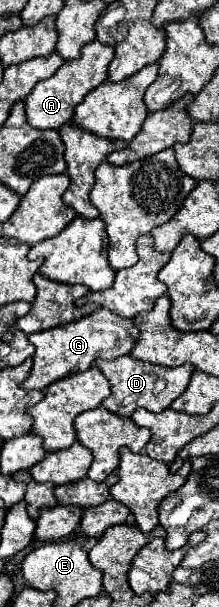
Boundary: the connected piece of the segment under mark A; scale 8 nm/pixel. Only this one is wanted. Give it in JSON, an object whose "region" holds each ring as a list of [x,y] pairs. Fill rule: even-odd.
{"region":[[[94,40],[82,48],[82,56],[78,60],[64,62],[52,78],[38,82],[34,86],[36,90],[32,90],[24,100],[28,124],[38,130],[46,130],[46,128],[58,130],[68,120],[72,120],[74,108],[84,100],[84,96],[108,78],[106,72],[108,72],[108,64],[112,62],[112,56],[114,56],[114,50],[110,46],[104,46],[98,40]]]}

